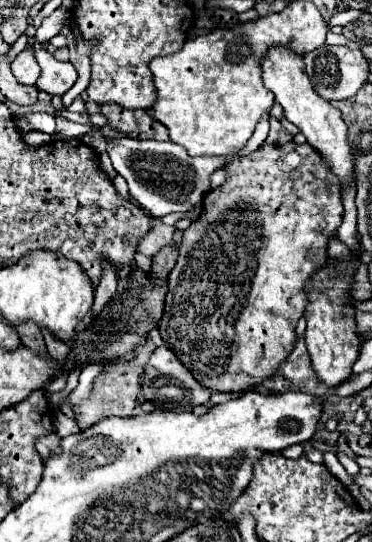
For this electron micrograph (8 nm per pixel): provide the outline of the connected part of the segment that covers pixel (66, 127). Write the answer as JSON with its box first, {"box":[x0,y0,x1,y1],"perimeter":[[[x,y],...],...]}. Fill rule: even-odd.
{"box":[55,116,87,138],"perimeter":[[[57,116],[57,136],[55,138],[81,138],[87,132],[87,124],[75,124]]]}

